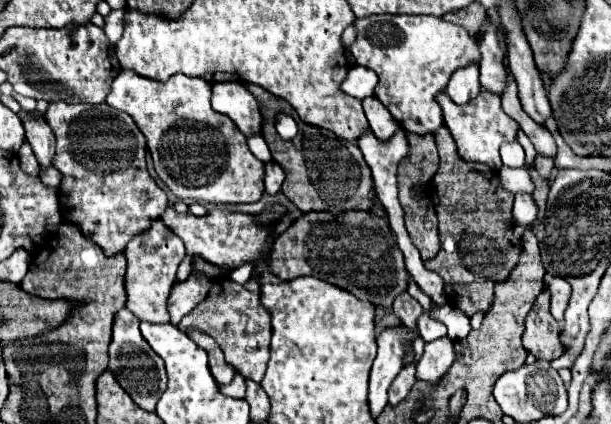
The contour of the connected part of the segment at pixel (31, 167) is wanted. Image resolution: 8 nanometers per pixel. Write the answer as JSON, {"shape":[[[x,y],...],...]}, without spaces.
{"shape":[[[24,142],[22,148],[18,150],[18,158],[20,158],[20,166],[22,166],[24,172],[28,172],[32,176],[38,176],[40,166],[38,166],[38,160],[36,160],[36,156],[34,156],[34,152],[32,152],[28,142]]]}

